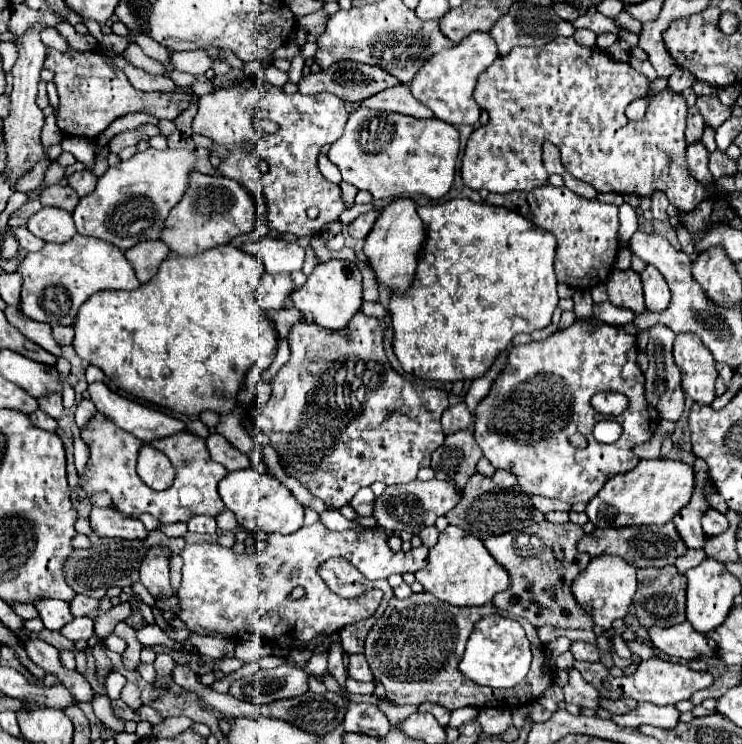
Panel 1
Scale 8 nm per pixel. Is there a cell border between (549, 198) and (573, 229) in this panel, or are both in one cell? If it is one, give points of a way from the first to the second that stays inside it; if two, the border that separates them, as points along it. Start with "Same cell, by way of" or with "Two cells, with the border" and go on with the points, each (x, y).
Same cell, by way of (566, 215)

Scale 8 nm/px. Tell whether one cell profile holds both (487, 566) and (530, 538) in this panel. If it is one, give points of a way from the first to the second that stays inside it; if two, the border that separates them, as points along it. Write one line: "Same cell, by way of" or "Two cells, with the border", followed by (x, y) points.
Two cells, with the border (484, 540), (487, 551), (511, 576), (510, 589), (495, 595), (492, 603)

